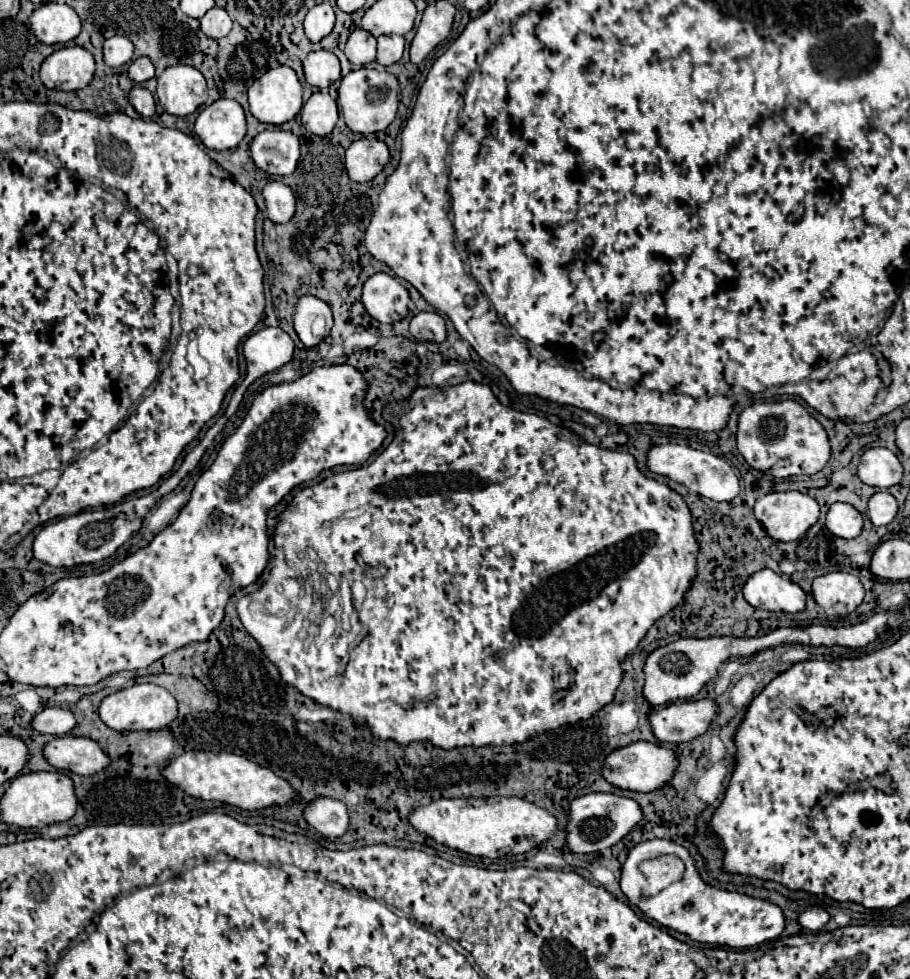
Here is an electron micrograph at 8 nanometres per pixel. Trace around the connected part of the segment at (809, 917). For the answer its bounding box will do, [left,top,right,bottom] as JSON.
[799,907,829,931]

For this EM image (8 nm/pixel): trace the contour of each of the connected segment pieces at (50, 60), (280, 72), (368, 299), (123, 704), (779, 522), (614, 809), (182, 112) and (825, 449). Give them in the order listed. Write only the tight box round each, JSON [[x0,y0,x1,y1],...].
[[41,47,95,91],[249,67,303,125],[361,273,411,323],[99,683,177,731],[755,491,819,541],[565,793,641,853],[157,65,207,117],[737,399,829,477]]

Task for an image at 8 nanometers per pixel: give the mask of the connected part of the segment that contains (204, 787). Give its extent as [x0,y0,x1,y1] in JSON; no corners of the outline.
[161,751,295,811]

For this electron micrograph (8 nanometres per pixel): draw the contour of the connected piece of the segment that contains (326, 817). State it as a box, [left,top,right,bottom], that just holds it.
[303,797,349,839]

